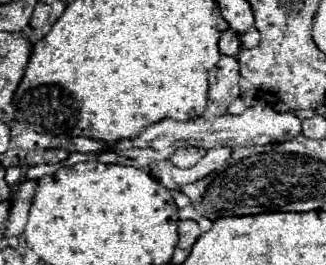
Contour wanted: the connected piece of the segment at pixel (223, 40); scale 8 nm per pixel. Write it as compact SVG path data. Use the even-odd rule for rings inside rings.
M227 30L221 38L219 38L219 52L225 56L237 56L239 52L239 38L233 30Z

